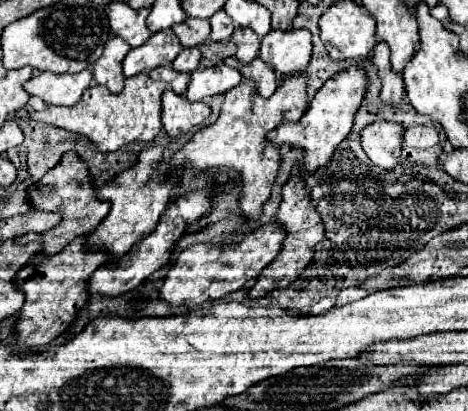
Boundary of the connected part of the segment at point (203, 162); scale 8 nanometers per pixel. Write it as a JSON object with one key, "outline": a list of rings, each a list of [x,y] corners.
{"outline":[[[295,74],[283,80],[277,92],[271,98],[261,98],[251,80],[241,80],[239,86],[231,88],[225,94],[221,114],[215,124],[201,128],[191,136],[191,140],[171,158],[171,166],[195,166],[203,170],[207,166],[227,166],[241,172],[241,198],[239,206],[243,214],[251,220],[257,220],[263,204],[269,200],[275,176],[279,172],[279,146],[267,142],[267,134],[277,128],[281,122],[291,118],[301,118],[309,106],[307,100],[307,76]]]}

